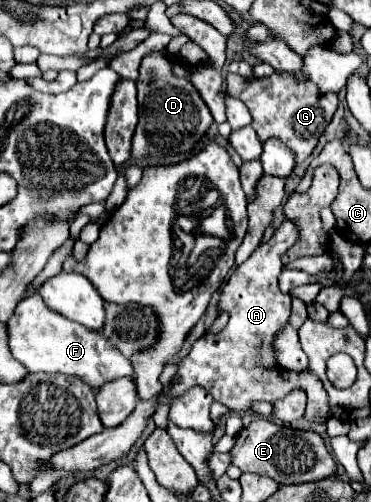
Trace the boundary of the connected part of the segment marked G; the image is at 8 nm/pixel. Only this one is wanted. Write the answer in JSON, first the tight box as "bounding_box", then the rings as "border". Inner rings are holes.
{"bounding_box":[227,73,337,163],"border":[[[229,73],[227,93],[237,95],[237,99],[241,99],[247,105],[253,117],[253,129],[262,143],[271,137],[281,139],[287,147],[295,151],[299,163],[303,163],[311,155],[319,137],[329,125],[333,113],[337,111],[337,95],[321,97],[313,81],[297,83],[297,79],[293,79],[289,73],[283,73],[283,75],[273,73],[271,77],[265,77],[265,79],[257,79],[257,77],[245,79],[241,75]]]}

